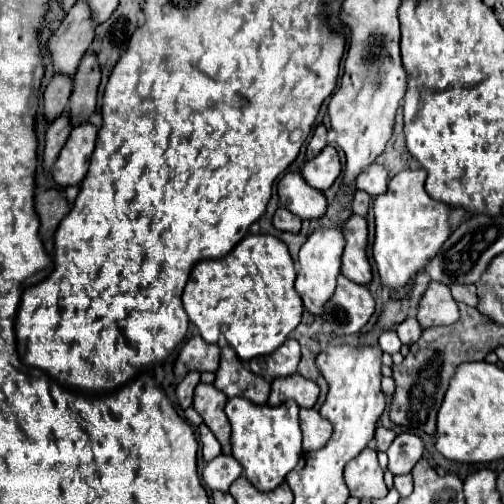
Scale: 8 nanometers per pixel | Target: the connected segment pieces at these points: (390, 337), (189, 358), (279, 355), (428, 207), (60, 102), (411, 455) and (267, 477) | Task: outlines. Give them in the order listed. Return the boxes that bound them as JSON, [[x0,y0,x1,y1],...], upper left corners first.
[[378,331,402,355],[174,337,220,379],[250,339,300,381],[372,169,450,291],[44,75,72,121],[388,433,424,475],[226,397,303,491]]

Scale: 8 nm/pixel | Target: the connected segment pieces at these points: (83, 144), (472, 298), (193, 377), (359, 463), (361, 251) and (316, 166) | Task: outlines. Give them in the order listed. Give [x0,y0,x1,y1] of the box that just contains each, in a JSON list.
[[52,123,98,187],[450,285,478,307],[176,373,200,409],[344,447,388,499],[342,215,372,285],[302,145,342,191]]

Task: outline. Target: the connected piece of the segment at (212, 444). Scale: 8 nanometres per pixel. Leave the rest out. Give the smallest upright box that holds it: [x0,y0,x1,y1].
[198,425,220,461]

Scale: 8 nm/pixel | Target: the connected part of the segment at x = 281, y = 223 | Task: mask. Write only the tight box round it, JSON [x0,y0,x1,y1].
[272,207,302,233]

